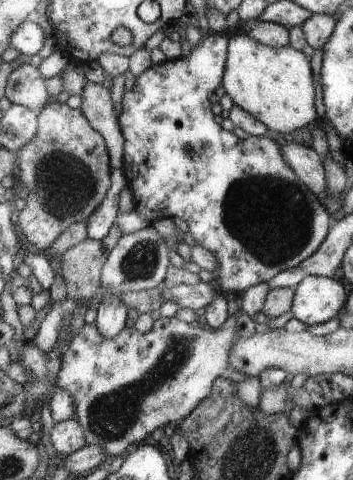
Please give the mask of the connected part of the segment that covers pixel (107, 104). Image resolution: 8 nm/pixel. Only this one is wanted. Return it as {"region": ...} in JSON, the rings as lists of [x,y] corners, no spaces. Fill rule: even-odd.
{"region":[[[85,81],[81,97],[81,113],[88,119],[89,125],[101,133],[105,145],[108,146],[109,161],[115,169],[123,167],[123,136],[117,119],[113,116],[109,89],[103,84]]]}

